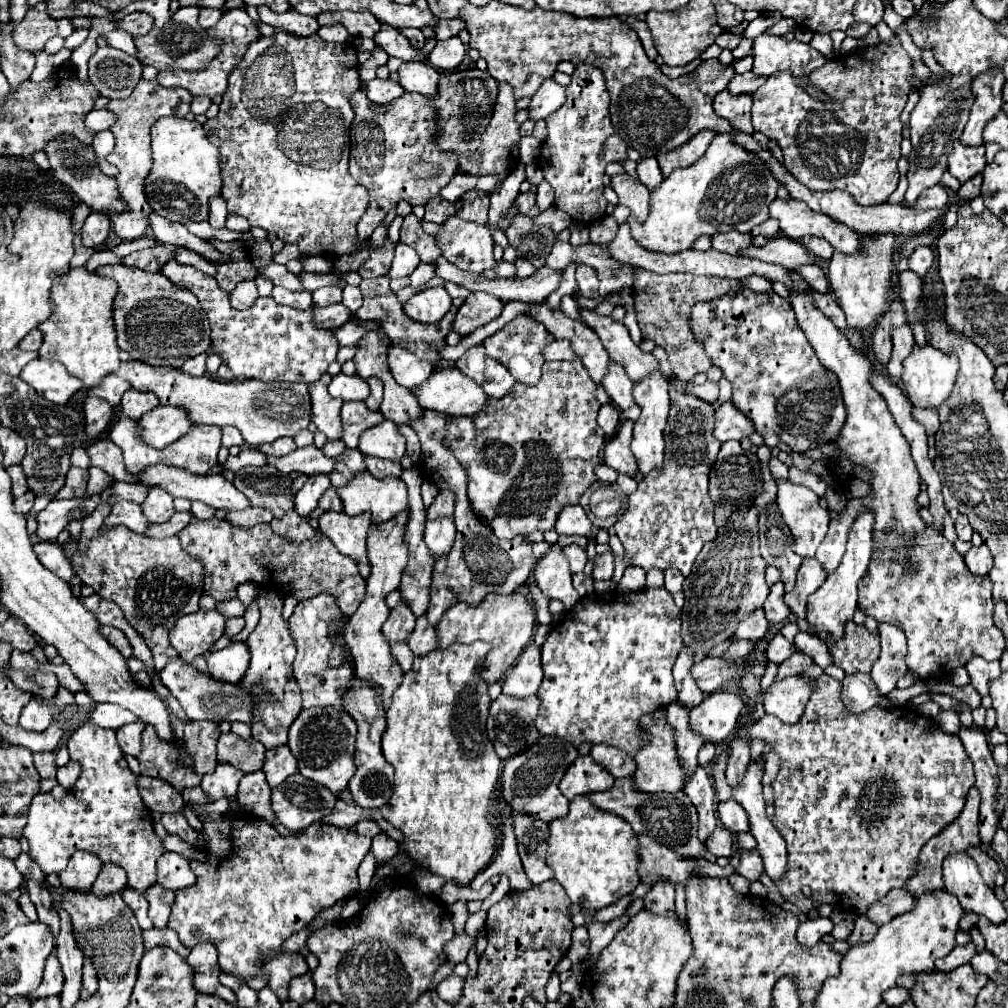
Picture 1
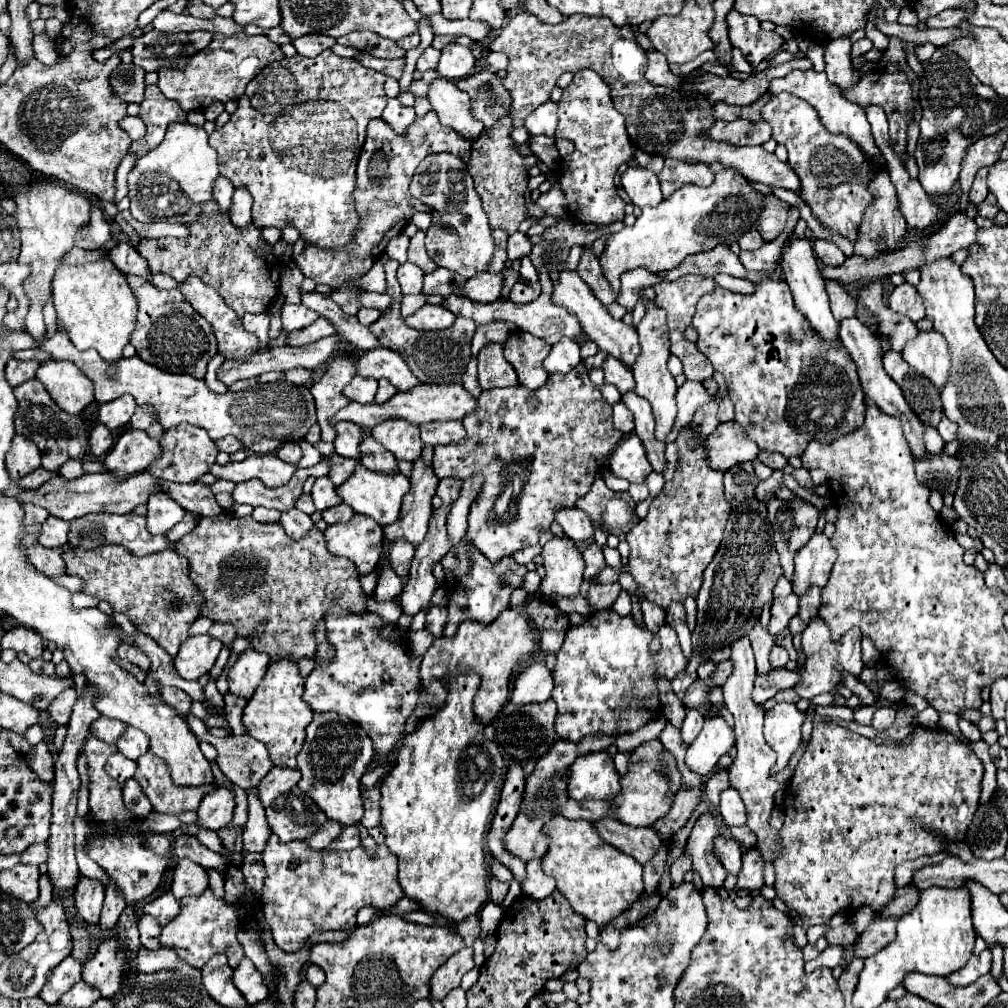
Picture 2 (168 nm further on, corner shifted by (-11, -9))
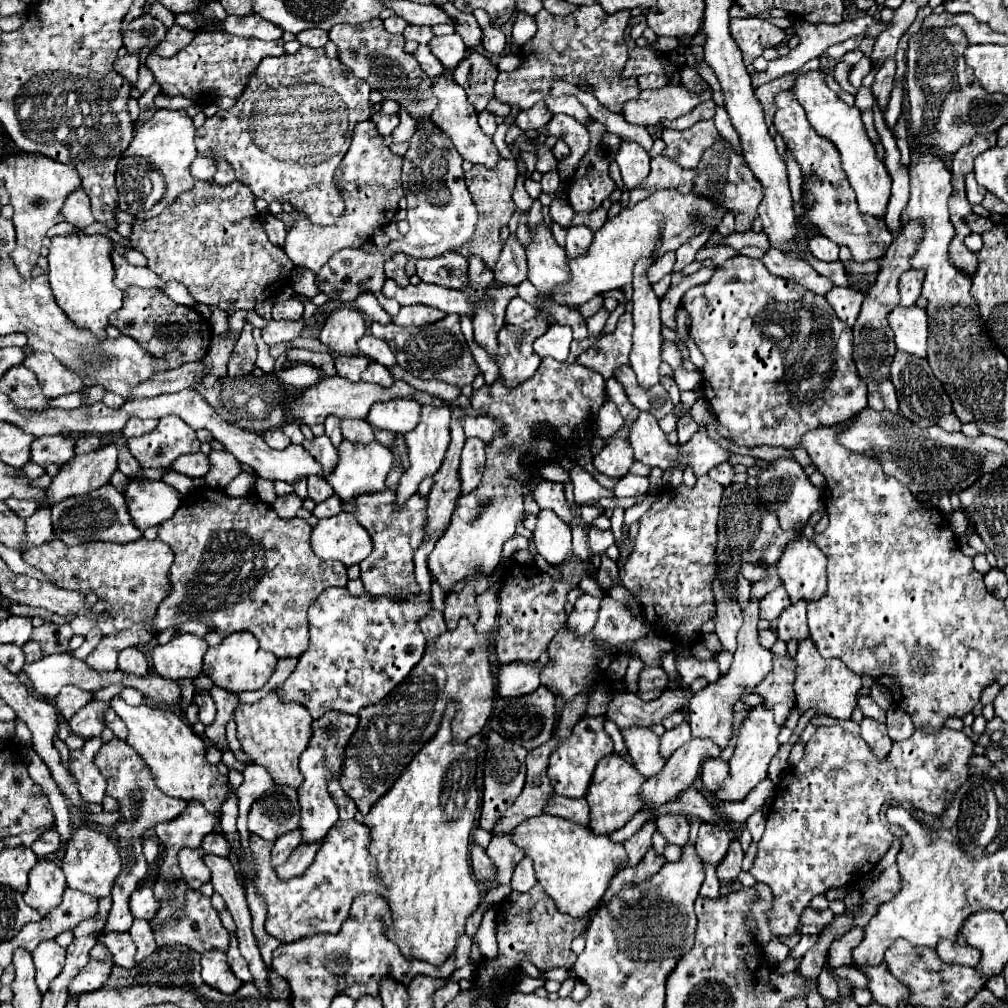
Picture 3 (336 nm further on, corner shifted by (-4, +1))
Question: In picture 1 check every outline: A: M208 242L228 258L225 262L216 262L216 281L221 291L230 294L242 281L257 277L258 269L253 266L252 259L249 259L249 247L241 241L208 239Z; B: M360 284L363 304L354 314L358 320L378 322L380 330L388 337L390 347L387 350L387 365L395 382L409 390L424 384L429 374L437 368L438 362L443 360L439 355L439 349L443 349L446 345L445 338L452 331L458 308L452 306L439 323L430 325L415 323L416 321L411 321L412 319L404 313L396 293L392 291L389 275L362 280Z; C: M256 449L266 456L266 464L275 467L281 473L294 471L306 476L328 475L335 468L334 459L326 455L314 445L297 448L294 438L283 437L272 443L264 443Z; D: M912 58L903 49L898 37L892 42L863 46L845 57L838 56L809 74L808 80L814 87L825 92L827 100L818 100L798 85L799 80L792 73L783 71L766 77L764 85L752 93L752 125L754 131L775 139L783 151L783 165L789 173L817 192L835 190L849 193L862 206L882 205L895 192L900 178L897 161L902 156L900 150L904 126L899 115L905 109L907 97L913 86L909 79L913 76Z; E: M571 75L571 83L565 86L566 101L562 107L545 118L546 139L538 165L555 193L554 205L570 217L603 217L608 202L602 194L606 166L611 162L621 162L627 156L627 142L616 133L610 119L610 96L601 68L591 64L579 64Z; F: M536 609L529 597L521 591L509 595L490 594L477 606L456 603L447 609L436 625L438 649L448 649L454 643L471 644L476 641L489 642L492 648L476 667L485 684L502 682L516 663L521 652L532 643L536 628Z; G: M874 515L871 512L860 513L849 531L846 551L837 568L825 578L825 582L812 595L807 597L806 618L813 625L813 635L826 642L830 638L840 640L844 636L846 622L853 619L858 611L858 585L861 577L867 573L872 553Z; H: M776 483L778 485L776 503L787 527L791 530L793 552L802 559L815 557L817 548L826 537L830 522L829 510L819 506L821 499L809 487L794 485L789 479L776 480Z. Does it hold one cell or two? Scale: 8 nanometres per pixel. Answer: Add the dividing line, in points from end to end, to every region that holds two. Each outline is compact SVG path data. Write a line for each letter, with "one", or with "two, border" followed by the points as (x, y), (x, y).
A: one
B: two, border (390, 344), (397, 344), (408, 349), (421, 359), (426, 360), (434, 369)
C: two, border (297, 448), (283, 456), (265, 455)
D: one
E: one
F: one
G: one
H: one

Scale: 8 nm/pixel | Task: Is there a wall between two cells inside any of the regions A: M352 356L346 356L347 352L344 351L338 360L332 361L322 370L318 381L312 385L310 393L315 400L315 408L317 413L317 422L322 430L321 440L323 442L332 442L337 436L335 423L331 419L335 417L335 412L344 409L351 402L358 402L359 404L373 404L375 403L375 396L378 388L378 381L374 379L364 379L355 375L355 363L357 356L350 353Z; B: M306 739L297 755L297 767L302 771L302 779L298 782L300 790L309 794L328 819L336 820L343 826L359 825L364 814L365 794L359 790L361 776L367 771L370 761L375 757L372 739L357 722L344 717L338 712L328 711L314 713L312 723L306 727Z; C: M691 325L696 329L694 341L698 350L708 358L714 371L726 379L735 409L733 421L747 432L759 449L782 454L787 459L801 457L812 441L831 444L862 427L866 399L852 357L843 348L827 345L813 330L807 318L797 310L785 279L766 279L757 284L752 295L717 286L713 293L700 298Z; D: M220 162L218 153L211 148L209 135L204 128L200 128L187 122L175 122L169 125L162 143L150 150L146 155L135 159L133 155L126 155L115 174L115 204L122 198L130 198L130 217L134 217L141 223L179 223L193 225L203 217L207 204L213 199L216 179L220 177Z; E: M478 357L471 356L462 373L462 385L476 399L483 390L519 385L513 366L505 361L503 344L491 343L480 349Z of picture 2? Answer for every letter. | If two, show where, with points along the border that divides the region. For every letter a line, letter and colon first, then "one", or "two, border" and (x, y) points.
A: two, border (354, 374), (342, 389), (343, 395), (351, 400)
B: one
C: one
D: two, border (136, 160), (126, 178), (127, 195)
E: two, border (477, 357), (477, 383), (482, 390)

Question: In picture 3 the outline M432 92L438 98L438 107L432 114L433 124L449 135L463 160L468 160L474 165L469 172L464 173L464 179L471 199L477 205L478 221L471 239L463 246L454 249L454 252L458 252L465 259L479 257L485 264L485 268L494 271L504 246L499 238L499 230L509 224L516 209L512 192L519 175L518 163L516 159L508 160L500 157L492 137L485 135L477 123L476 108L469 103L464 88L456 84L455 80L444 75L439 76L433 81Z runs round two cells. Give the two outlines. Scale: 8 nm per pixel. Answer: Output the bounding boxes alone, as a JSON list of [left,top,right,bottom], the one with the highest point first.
[[432,75,499,169],[454,157,519,271]]

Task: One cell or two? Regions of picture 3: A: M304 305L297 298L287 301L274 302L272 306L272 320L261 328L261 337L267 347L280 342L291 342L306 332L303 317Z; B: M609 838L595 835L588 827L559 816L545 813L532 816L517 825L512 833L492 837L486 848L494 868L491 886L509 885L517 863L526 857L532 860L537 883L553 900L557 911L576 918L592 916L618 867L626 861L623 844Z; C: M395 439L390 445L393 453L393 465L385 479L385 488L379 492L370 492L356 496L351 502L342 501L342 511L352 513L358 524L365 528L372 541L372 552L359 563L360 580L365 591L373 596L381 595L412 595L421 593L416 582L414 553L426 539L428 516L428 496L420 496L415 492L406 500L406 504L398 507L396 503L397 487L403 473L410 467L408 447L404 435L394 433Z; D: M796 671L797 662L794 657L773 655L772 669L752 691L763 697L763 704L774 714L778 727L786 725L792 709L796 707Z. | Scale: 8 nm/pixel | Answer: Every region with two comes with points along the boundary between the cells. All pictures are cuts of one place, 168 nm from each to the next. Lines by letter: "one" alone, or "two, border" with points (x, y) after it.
A: two, border (272, 319), (287, 320), (302, 319)
B: two, border (511, 833), (509, 838), (525, 856)
C: one
D: one

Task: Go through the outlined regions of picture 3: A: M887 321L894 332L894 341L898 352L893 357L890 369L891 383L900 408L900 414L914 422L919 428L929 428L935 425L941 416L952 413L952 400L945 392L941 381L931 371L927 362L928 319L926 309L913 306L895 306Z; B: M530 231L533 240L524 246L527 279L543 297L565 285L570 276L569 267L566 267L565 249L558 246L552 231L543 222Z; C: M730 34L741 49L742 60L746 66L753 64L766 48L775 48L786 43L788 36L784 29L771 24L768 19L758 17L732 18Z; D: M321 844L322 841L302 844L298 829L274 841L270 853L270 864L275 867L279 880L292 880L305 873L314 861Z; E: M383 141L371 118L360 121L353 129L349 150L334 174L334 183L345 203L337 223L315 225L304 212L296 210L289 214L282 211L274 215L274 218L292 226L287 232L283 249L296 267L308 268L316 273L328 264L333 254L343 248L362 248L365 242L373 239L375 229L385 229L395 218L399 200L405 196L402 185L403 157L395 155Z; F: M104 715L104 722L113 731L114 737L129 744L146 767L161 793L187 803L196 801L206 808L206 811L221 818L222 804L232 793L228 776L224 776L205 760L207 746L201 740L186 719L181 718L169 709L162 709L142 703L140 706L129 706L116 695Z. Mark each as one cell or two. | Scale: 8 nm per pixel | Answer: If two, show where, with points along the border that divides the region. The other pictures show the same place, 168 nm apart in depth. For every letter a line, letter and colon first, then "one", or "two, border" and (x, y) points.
A: two, border (898, 351), (902, 350), (925, 358)
B: one
C: one
D: two, border (300, 842), (286, 859), (275, 867)
E: one
F: two, border (110, 706), (125, 724), (127, 732), (124, 741)

